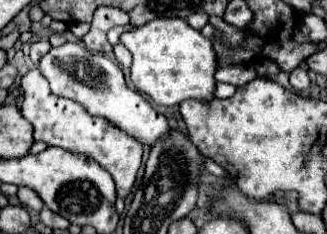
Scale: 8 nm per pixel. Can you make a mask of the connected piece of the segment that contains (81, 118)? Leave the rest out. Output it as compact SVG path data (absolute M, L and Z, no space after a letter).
M30 69L22 77L22 89L24 89L22 115L34 127L34 139L94 159L102 169L106 169L114 177L116 195L122 199L128 197L134 187L136 173L142 165L142 145L138 145L138 141L134 141L130 135L122 133L120 129L114 129L114 125L110 125L106 119L90 117L86 109L82 109L82 105L54 95L48 87L48 81L42 77L38 69Z

